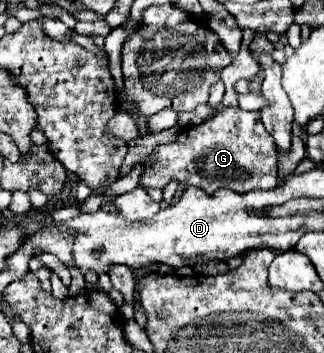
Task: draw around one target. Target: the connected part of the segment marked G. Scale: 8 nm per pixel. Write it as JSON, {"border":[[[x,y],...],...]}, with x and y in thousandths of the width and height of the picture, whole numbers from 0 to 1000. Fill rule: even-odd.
{"border":[[[691,303],[673,320],[660,320],[648,337],[636,337],[617,354],[593,354],[556,371],[549,394],[519,411],[488,411],[475,428],[475,462],[444,467],[444,490],[432,496],[432,530],[512,530],[531,507],[574,513],[580,524],[605,524],[642,552],[667,547],[685,530],[710,530],[728,547],[765,547],[784,535],[846,535],[858,524],[852,496],[852,462],[858,439],[852,422],[840,422],[840,388],[802,354],[802,320],[796,314],[753,314],[741,303]]]}

